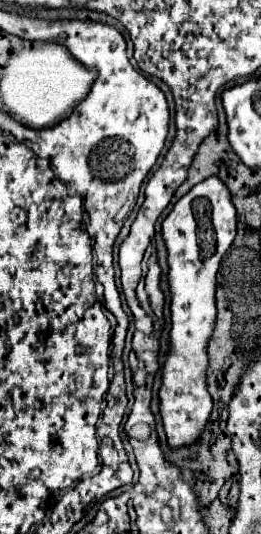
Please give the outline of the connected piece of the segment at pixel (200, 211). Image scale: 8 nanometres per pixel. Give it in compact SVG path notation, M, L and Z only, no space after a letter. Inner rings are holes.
M207 177L183 195L173 211L163 221L163 241L169 263L169 293L171 293L171 333L169 351L161 373L159 413L163 419L169 449L181 449L199 441L205 431L213 399L207 391L207 345L217 323L215 289L217 271L223 255L231 247L237 233L237 215L231 203L229 189L219 177ZM199 227L199 243L197 243Z

